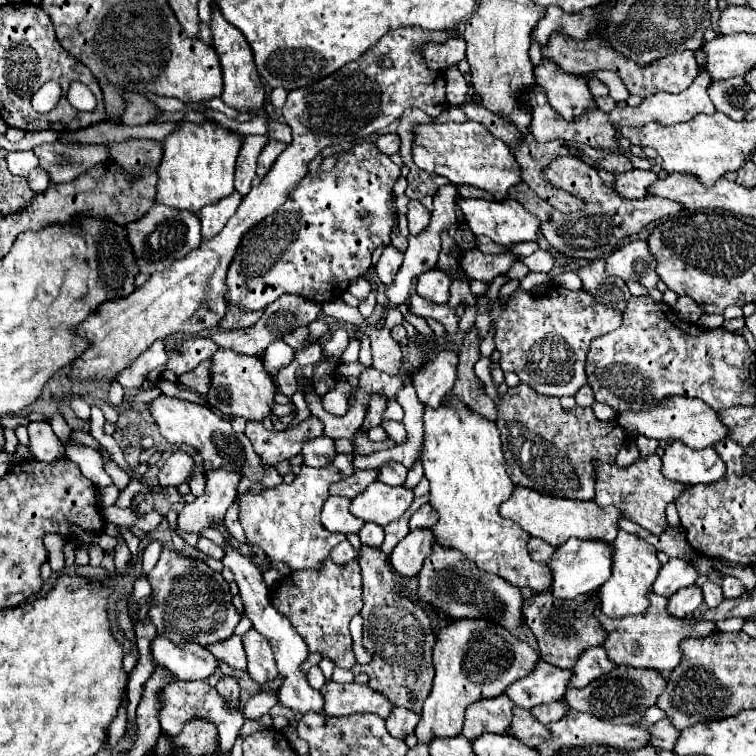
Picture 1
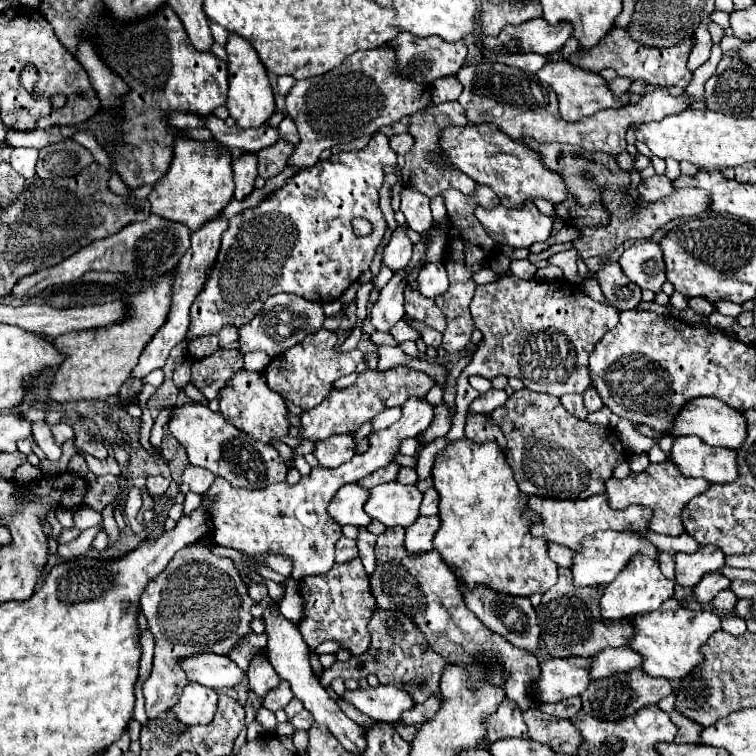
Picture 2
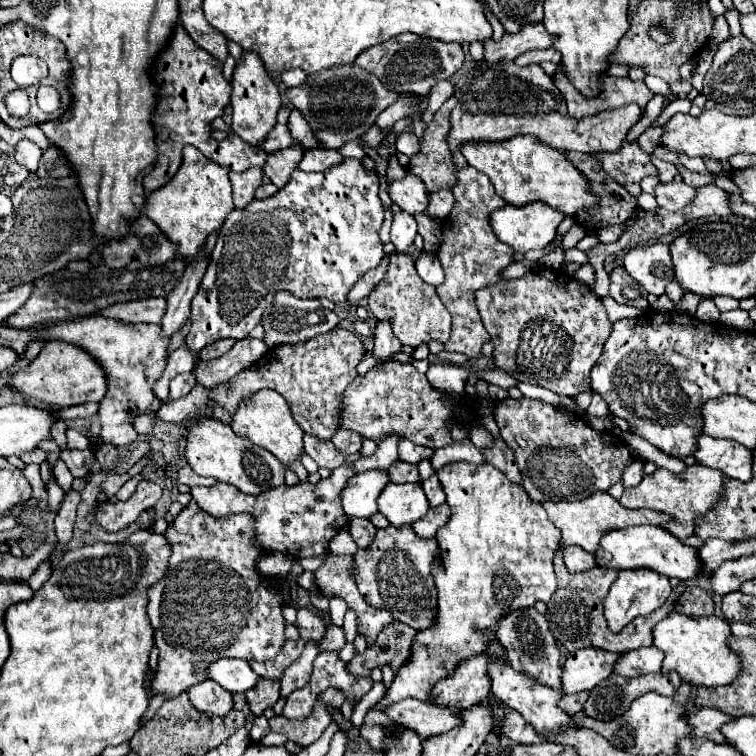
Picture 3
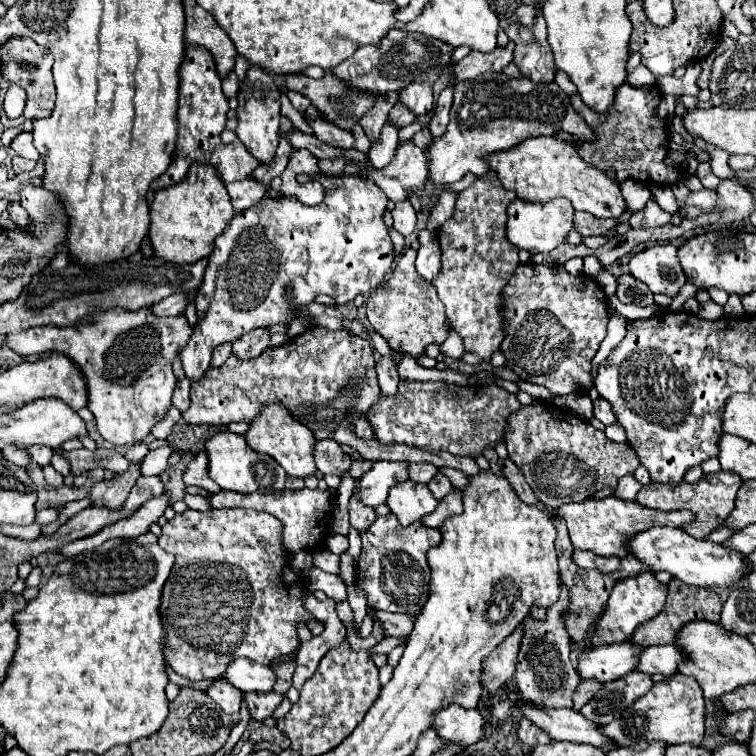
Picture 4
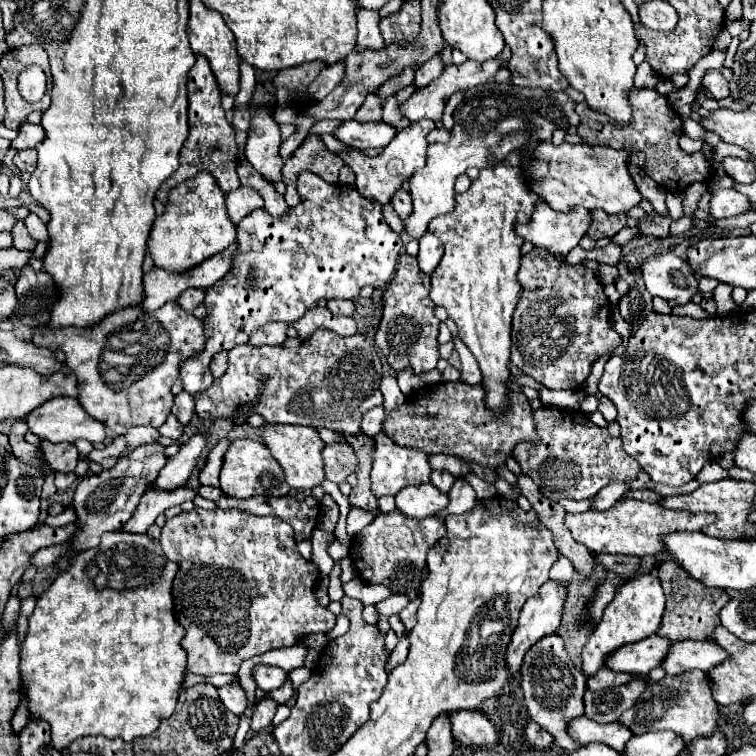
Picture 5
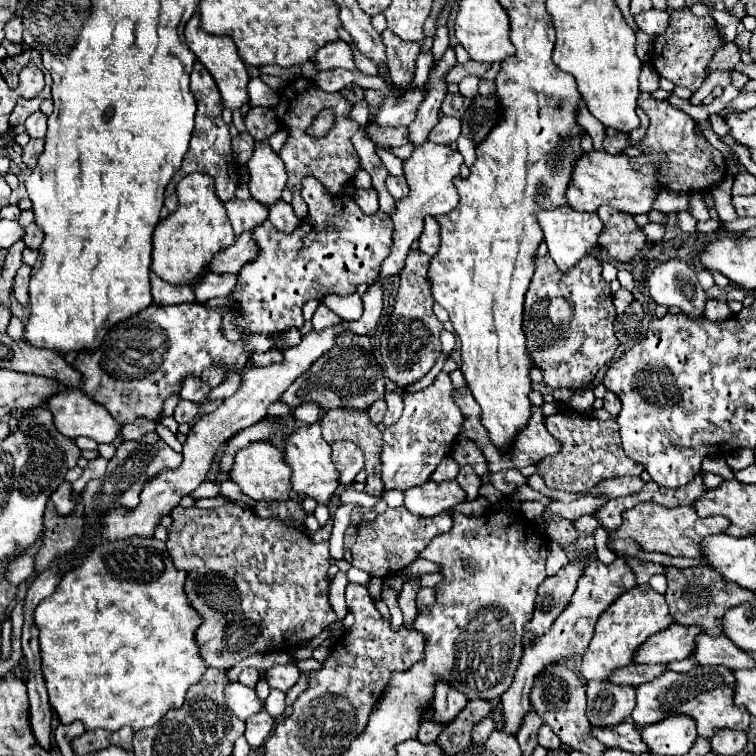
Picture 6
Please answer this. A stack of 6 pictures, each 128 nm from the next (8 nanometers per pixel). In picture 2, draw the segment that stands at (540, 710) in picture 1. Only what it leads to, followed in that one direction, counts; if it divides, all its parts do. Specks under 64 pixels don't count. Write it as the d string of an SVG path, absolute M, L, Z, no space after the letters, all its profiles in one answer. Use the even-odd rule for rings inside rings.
M576 696L562 700L562 702L556 702L556 704L542 704L540 706L542 712L552 714L552 716L560 716L560 718L572 718L580 708L582 708L582 700Z

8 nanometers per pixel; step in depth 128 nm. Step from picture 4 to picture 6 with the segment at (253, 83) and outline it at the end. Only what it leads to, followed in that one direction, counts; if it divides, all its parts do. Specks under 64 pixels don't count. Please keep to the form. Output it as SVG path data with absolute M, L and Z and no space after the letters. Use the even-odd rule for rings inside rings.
M266 140L256 142L256 150L246 166L250 174L250 196L266 208L276 204L286 188L286 170L280 156L274 154Z

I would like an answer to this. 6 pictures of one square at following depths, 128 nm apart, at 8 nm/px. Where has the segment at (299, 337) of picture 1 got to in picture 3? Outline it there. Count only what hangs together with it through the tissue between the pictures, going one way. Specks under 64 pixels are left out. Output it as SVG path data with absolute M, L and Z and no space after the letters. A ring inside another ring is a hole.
M336 328L328 334L314 336L312 340L300 344L282 344L270 348L256 364L252 364L252 368L246 368L228 384L220 384L220 388L200 388L196 384L186 398L164 404L158 410L158 418L176 424L182 420L192 420L198 416L198 410L200 412L210 410L208 400L216 402L232 416L242 400L252 398L262 388L270 388L284 396L284 400L292 408L294 420L306 434L332 440L336 430L340 430L340 424L336 424L336 408L340 408L340 392L344 392L344 388L348 388L348 384L358 376L356 366L362 362L364 354L366 348L362 344L362 338L344 328Z

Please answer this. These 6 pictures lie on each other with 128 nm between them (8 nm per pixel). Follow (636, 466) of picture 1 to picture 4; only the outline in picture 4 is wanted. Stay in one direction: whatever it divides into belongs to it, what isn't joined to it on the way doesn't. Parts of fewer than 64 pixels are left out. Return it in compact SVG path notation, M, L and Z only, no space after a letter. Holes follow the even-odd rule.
M716 472L716 474L708 474L706 478L702 478L698 484L688 484L688 482L680 482L676 486L672 484L650 484L648 488L644 486L638 496L636 502L640 502L646 508L654 508L654 510L680 510L680 508L688 508L696 514L696 520L688 526L684 526L684 530L694 536L694 538L706 538L712 530L720 528L724 524L724 520L732 514L734 508L734 500L736 500L736 492L740 490L740 476L732 474L732 472Z

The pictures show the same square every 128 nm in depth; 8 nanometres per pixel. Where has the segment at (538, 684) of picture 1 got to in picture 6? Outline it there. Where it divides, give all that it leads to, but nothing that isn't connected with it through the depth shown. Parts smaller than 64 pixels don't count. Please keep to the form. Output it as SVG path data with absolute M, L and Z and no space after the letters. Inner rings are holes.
M674 622L664 632L652 636L636 652L636 664L668 664L690 658L696 650L696 636L700 632L700 626L682 626Z

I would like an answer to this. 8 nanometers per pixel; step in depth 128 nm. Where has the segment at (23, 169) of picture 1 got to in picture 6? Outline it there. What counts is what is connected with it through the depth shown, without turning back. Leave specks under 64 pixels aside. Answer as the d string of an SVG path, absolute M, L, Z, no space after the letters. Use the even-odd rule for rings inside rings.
M38 110L24 122L24 126L26 126L30 138L44 138L46 130L48 130L48 116Z

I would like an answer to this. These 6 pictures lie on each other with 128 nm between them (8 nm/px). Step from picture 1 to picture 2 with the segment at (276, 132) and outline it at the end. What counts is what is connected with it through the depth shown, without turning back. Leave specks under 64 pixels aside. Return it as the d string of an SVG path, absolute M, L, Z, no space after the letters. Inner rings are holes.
M286 116L282 122L280 122L280 136L284 138L284 140L288 140L290 144L298 144L298 140L300 140L300 134L296 132L296 124L294 124L294 120L290 118L290 116Z

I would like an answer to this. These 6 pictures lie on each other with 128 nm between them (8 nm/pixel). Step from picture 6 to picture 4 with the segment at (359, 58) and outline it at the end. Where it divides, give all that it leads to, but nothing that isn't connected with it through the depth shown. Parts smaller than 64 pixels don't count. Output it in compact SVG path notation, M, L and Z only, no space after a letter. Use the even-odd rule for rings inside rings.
M357 123L353 127L353 134L354 134L354 146L353 148L360 150L361 152L368 154L368 150L370 149L370 141L365 135L362 127Z

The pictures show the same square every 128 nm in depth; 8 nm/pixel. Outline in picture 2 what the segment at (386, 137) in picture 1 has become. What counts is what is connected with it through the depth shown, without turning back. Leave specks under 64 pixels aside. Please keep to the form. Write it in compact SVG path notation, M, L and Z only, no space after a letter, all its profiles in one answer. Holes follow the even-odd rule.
M396 134L390 138L390 146L396 154L408 154L412 150L412 136L410 134Z

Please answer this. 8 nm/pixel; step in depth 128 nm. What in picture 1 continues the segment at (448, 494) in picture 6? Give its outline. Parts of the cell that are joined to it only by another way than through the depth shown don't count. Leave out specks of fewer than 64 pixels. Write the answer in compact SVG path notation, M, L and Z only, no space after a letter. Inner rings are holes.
M384 482L370 484L360 496L352 500L352 514L364 522L374 522L386 526L400 520L404 512L412 506L414 492L404 486L388 486Z

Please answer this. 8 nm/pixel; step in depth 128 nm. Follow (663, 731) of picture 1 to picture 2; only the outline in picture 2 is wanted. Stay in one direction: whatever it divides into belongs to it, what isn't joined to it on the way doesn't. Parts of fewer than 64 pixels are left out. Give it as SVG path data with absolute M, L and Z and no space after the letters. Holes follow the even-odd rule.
M676 710L670 714L670 718L678 726L678 734L674 738L676 744L684 744L684 742L696 744L700 740L700 732L704 730L702 724L696 724L694 720L688 720L682 712L676 712Z

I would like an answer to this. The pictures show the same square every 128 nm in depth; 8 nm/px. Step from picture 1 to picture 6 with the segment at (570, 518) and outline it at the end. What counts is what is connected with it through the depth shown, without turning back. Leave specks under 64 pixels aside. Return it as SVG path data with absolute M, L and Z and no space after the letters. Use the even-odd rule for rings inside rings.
M644 502L624 512L622 526L610 534L610 538L634 538L644 550L650 552L664 552L670 556L686 556L686 558L700 558L700 540L712 534L724 534L730 520L724 516L710 516L700 518L692 506L676 506L664 508L660 504ZM582 516L582 518L578 518L578 520L574 522L574 526L576 526L578 530L582 530L582 532L592 534L592 532L594 532L594 528L598 528L600 524L596 522L596 518L594 518L594 516Z

